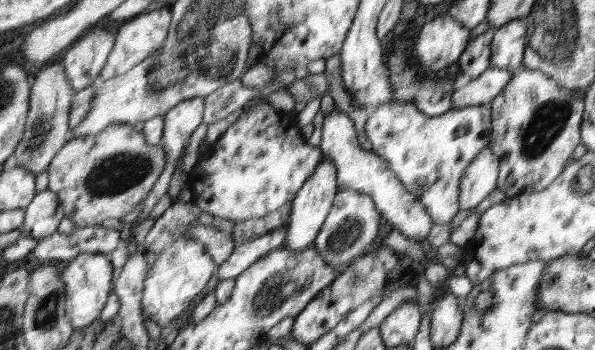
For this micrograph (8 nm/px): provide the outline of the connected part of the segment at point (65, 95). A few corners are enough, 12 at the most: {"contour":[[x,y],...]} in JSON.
{"contour":[[63,63],[33,85],[20,166],[36,175],[70,139],[76,92]]}

